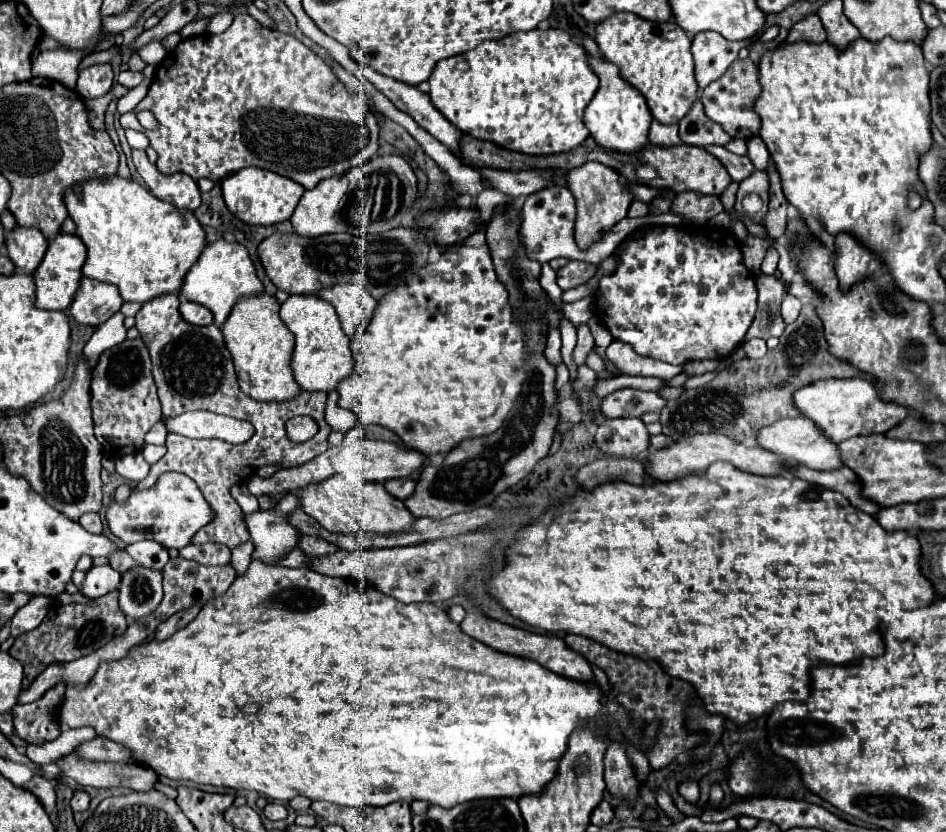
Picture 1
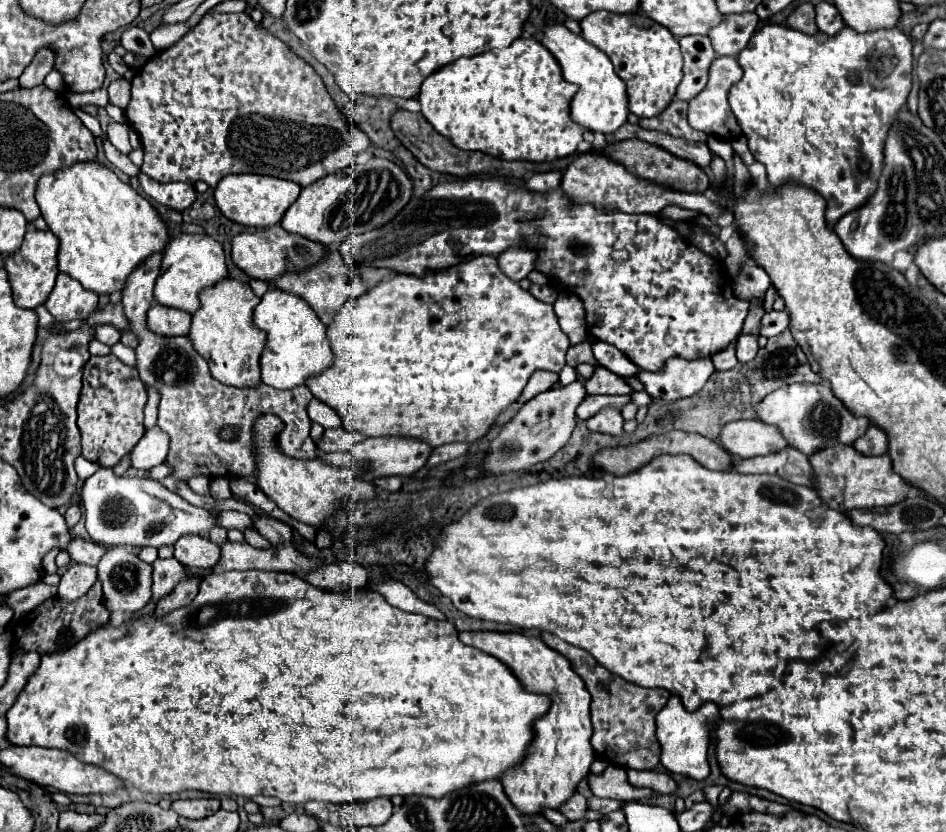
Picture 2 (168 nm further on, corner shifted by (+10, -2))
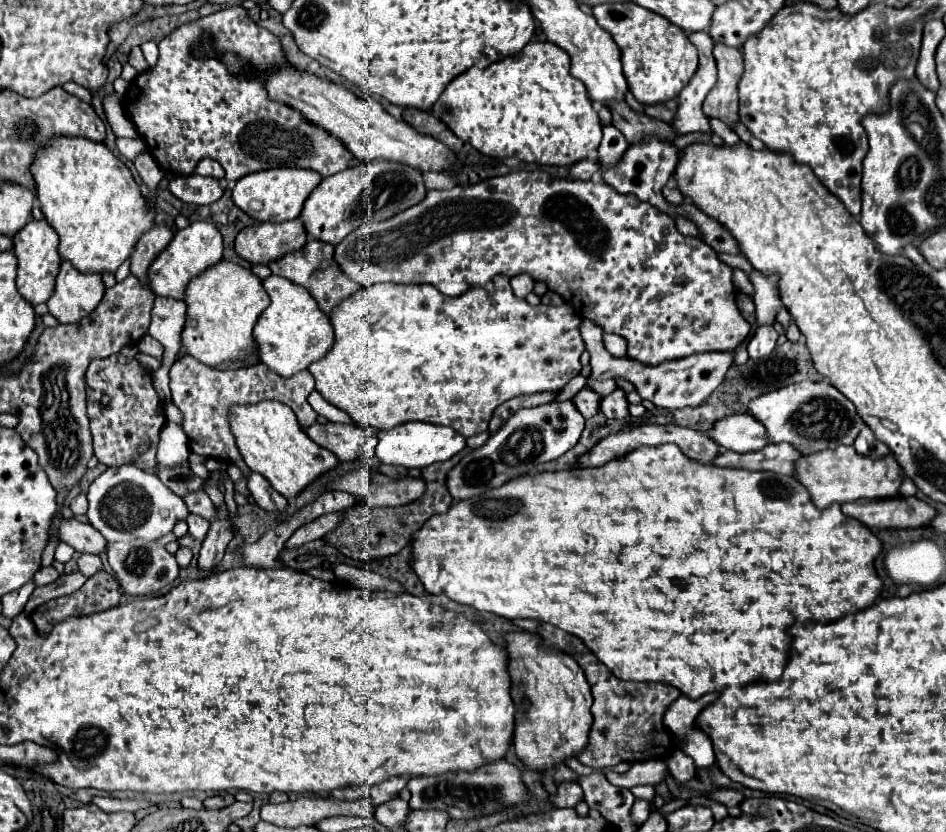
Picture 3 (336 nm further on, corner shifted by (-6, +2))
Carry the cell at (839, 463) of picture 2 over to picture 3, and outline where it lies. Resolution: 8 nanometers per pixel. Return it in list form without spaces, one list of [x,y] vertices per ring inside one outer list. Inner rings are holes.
[[[838,446],[834,450],[828,448],[816,454],[800,456],[796,460],[794,478],[800,480],[800,484],[804,484],[816,508],[828,508],[834,502],[844,504],[844,502],[854,502],[860,498],[866,498],[866,500],[892,498],[892,496],[898,496],[898,490],[902,484],[900,466],[892,454],[884,458],[868,458],[868,456],[860,456],[852,446]]]

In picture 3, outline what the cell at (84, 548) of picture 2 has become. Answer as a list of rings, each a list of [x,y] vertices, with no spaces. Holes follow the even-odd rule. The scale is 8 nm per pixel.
[[[58,518],[52,520],[50,524],[50,534],[56,532],[60,542],[70,544],[76,552],[92,552],[98,554],[106,548],[106,540],[100,536],[100,532],[96,532],[90,524],[82,524],[74,518],[66,520],[66,518]]]

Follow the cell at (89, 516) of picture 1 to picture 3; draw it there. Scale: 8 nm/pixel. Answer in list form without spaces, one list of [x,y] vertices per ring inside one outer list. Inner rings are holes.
[[[78,494],[72,502],[70,502],[70,510],[74,516],[80,516],[80,514],[86,514],[88,510],[88,502],[86,502],[86,494]]]

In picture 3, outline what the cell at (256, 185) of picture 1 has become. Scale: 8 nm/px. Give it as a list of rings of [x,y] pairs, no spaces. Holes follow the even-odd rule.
[[[272,168],[256,174],[246,174],[232,188],[234,204],[244,210],[248,216],[260,222],[284,222],[298,218],[302,212],[302,204],[308,194],[322,182],[322,176],[314,170],[300,168]]]

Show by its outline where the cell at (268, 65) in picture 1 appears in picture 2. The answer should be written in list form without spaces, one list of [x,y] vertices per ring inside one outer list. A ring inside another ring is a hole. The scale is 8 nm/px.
[[[210,14],[198,22],[196,28],[192,28],[184,38],[180,38],[176,44],[172,44],[166,50],[158,50],[144,66],[136,70],[136,76],[132,80],[132,98],[130,104],[124,110],[128,124],[140,134],[142,148],[144,148],[144,166],[140,168],[144,174],[148,174],[156,182],[188,182],[194,184],[198,180],[206,182],[210,188],[222,180],[222,176],[228,174],[242,174],[242,172],[254,172],[254,174],[268,174],[276,178],[284,178],[290,182],[304,186],[310,186],[318,178],[326,174],[334,174],[338,170],[344,170],[352,164],[354,156],[364,152],[370,146],[370,138],[360,128],[352,126],[346,118],[346,114],[336,106],[332,100],[324,80],[316,74],[316,70],[306,64],[302,58],[298,58],[284,42],[280,42],[276,36],[266,34],[258,30],[254,20],[248,14]]]

